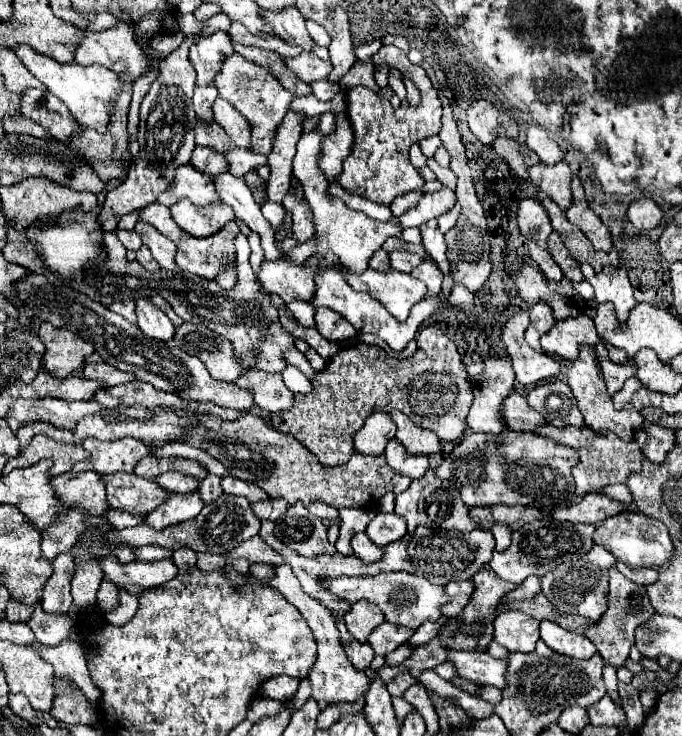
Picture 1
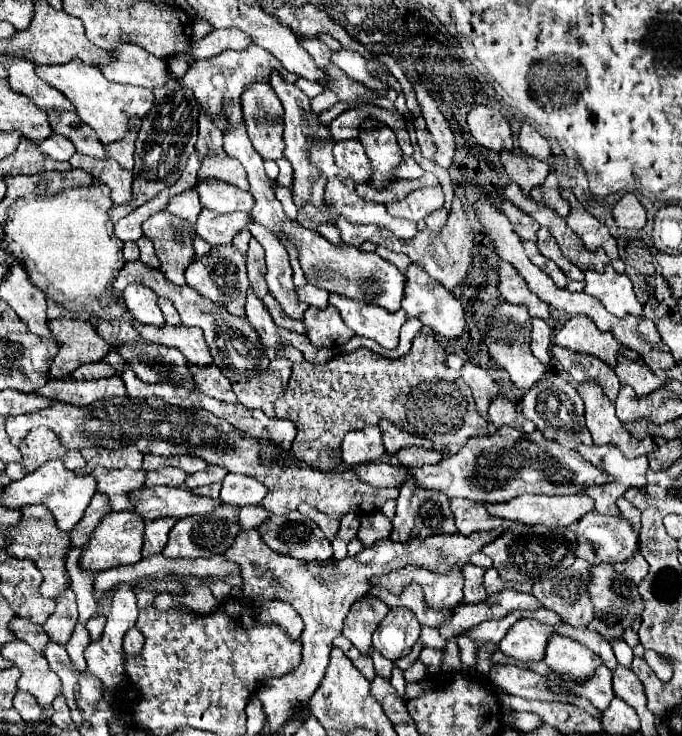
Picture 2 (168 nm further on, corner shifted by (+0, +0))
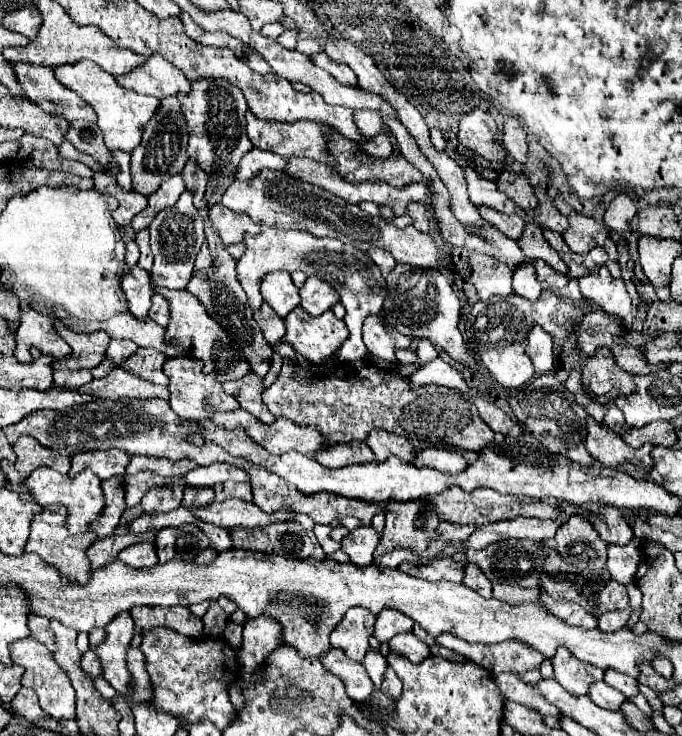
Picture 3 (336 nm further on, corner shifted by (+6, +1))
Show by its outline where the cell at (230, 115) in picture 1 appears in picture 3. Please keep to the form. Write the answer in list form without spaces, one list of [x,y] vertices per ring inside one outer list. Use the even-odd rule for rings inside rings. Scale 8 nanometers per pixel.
[[[260,224],[260,234],[256,236],[244,236],[246,252],[238,260],[238,280],[248,296],[248,304],[252,310],[258,310],[262,304],[260,296],[260,278],[274,270],[300,270],[308,276],[318,276],[326,280],[340,296],[340,302],[346,308],[346,326],[350,330],[348,340],[338,350],[338,358],[344,362],[356,362],[362,360],[368,354],[360,334],[362,334],[362,322],[368,314],[382,312],[382,302],[386,296],[386,280],[382,278],[378,266],[370,260],[366,252],[356,250],[352,244],[344,244],[334,238],[318,238],[310,232],[302,230],[286,230],[286,228],[272,228],[266,224]]]

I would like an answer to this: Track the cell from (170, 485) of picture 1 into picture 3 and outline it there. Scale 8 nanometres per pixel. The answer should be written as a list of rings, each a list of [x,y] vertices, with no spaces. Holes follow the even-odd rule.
[[[210,464],[210,466],[198,466],[192,472],[186,474],[188,486],[214,486],[218,482],[248,482],[246,472],[242,468],[236,468],[232,464]]]

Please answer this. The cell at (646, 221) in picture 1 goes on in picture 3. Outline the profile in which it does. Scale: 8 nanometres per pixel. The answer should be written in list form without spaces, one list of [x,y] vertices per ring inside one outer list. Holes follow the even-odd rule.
[[[618,194],[604,212],[604,224],[614,232],[624,232],[630,228],[636,216],[636,206],[626,194]]]

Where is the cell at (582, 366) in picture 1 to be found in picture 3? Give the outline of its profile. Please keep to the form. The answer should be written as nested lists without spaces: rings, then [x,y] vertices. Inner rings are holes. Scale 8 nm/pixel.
[[[588,418],[586,448],[592,454],[592,458],[600,460],[600,464],[606,468],[616,468],[616,464],[622,460],[630,460],[630,462],[642,460],[640,450],[628,446],[622,438],[618,438],[616,432],[612,432],[602,422],[596,422],[594,418]]]

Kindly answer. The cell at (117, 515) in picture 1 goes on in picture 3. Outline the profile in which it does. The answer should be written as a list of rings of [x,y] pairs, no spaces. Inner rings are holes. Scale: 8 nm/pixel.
[[[38,468],[34,470],[26,482],[24,482],[30,498],[34,502],[38,502],[40,506],[48,506],[48,504],[62,504],[66,506],[68,510],[68,516],[66,516],[66,530],[70,534],[80,534],[80,532],[86,532],[86,526],[90,524],[90,520],[96,518],[98,512],[102,512],[102,506],[104,506],[104,498],[102,498],[102,488],[100,488],[100,478],[96,474],[90,474],[90,470],[84,470],[76,476],[64,476],[64,474],[58,474],[56,470],[52,468]]]

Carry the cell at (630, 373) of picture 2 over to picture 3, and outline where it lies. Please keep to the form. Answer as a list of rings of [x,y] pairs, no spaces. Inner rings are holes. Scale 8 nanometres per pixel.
[[[600,348],[598,354],[594,354],[594,358],[586,358],[582,360],[582,382],[586,384],[586,388],[595,395],[595,397],[604,397],[604,394],[612,396],[612,400],[618,396],[627,396],[636,390],[636,384],[632,380],[632,374],[624,372],[616,362],[614,356],[608,348]]]

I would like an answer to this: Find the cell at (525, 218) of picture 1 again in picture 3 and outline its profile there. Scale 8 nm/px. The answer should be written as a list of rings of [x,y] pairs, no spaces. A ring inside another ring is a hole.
[[[480,206],[478,212],[482,214],[482,218],[486,222],[490,222],[492,226],[496,226],[500,232],[504,232],[506,236],[518,240],[524,232],[524,220],[520,216],[508,216],[508,214],[502,214],[498,210],[492,210],[488,206]]]

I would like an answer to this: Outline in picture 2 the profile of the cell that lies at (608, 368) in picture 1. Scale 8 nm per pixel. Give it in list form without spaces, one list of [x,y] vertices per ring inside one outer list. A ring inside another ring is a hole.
[[[558,345],[552,347],[552,355],[562,365],[562,369],[570,375],[570,379],[574,383],[582,383],[584,379],[594,379],[610,401],[616,399],[618,389],[620,389],[620,379],[604,361],[596,359],[594,355],[570,351],[570,349],[564,349]]]

